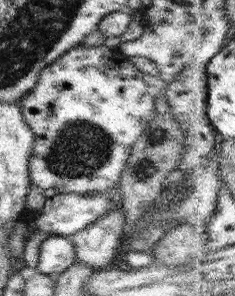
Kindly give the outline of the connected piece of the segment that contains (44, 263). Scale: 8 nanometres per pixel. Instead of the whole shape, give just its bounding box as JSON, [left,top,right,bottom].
[38,235,76,277]

